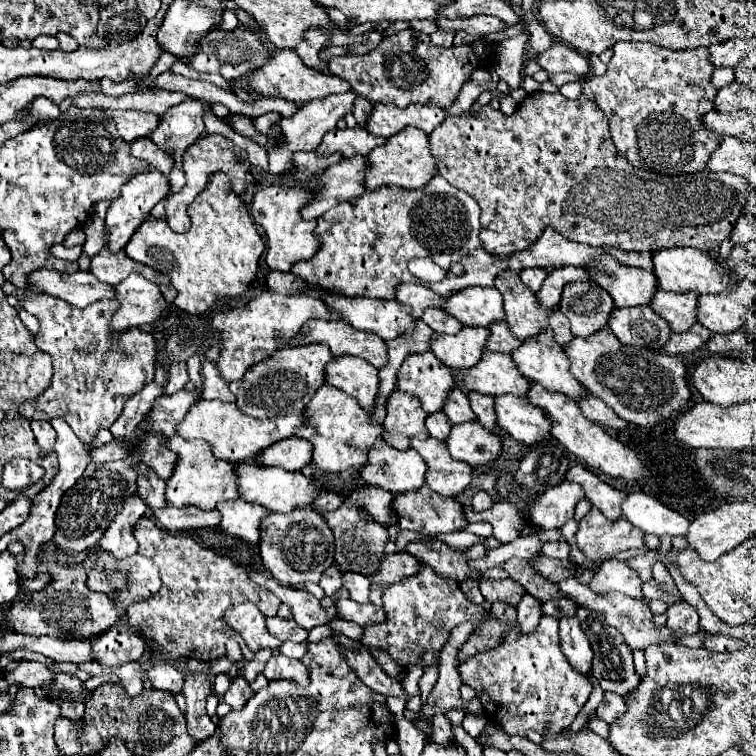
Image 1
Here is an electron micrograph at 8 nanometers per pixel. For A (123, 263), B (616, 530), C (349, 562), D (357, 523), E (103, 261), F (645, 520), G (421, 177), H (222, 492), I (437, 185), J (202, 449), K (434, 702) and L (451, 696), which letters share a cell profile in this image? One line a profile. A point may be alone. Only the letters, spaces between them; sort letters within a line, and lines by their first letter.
A E
B
C D
F
G
H J
I
K L

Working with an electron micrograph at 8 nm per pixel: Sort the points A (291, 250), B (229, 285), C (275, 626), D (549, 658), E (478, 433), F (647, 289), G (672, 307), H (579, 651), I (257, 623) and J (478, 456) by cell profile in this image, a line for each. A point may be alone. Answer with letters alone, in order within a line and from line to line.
A
B
C
D
E J
F
G
H
I

